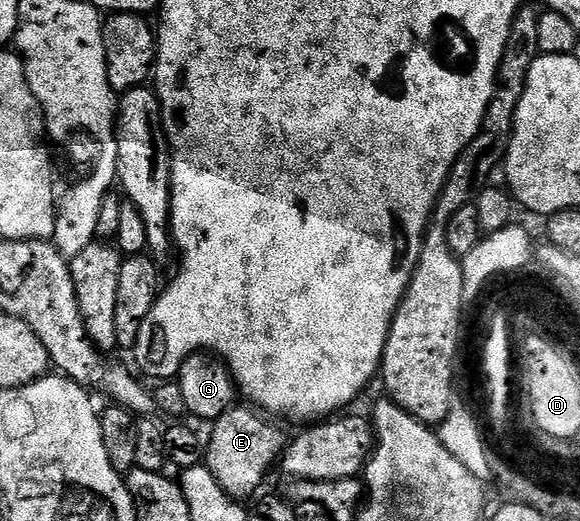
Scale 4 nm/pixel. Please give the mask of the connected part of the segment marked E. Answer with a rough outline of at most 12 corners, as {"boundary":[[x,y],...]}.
{"boundary":[[256,407],[212,421],[204,462],[234,500],[256,497],[287,435]]}

